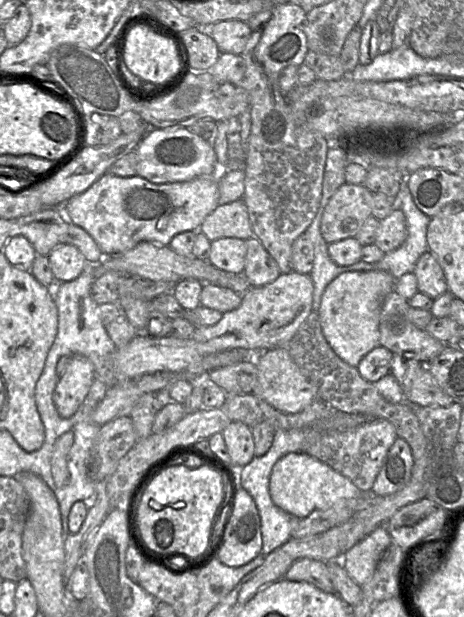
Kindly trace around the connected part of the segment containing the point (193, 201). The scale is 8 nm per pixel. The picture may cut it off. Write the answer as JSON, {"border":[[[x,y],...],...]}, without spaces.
{"border":[[[105,173],[85,192],[69,199],[63,205],[63,213],[72,224],[84,229],[95,240],[105,257],[124,253],[140,242],[169,246],[177,234],[198,231],[204,219],[218,205],[218,174],[200,176],[184,182],[154,184],[138,175],[119,177]]]}

